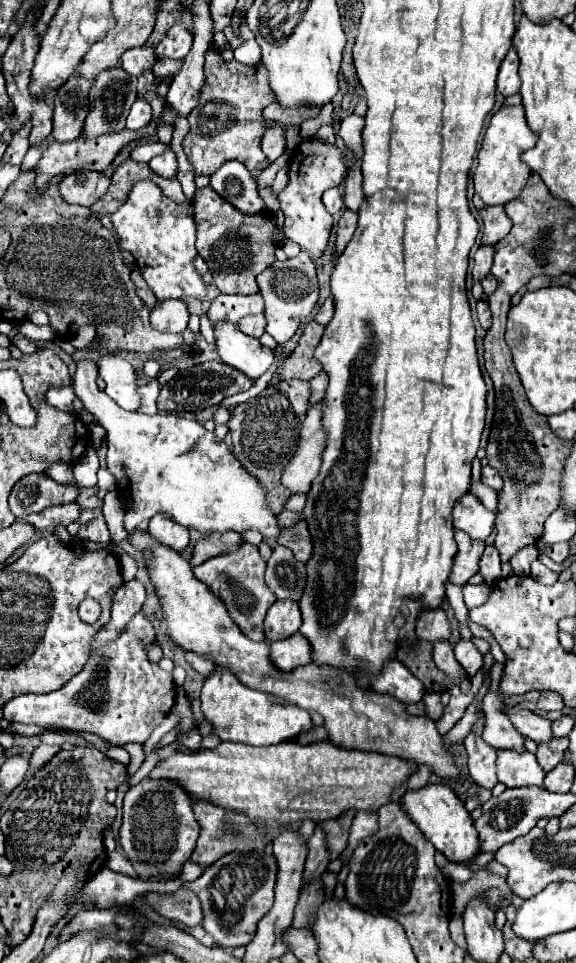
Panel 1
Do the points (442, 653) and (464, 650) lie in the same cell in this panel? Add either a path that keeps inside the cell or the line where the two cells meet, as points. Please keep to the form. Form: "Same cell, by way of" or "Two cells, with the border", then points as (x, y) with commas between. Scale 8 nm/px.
Two cells, with the border (453, 647), (453, 655), (456, 657), (457, 663), (460, 664), (460, 666), (464, 669), (465, 676)

